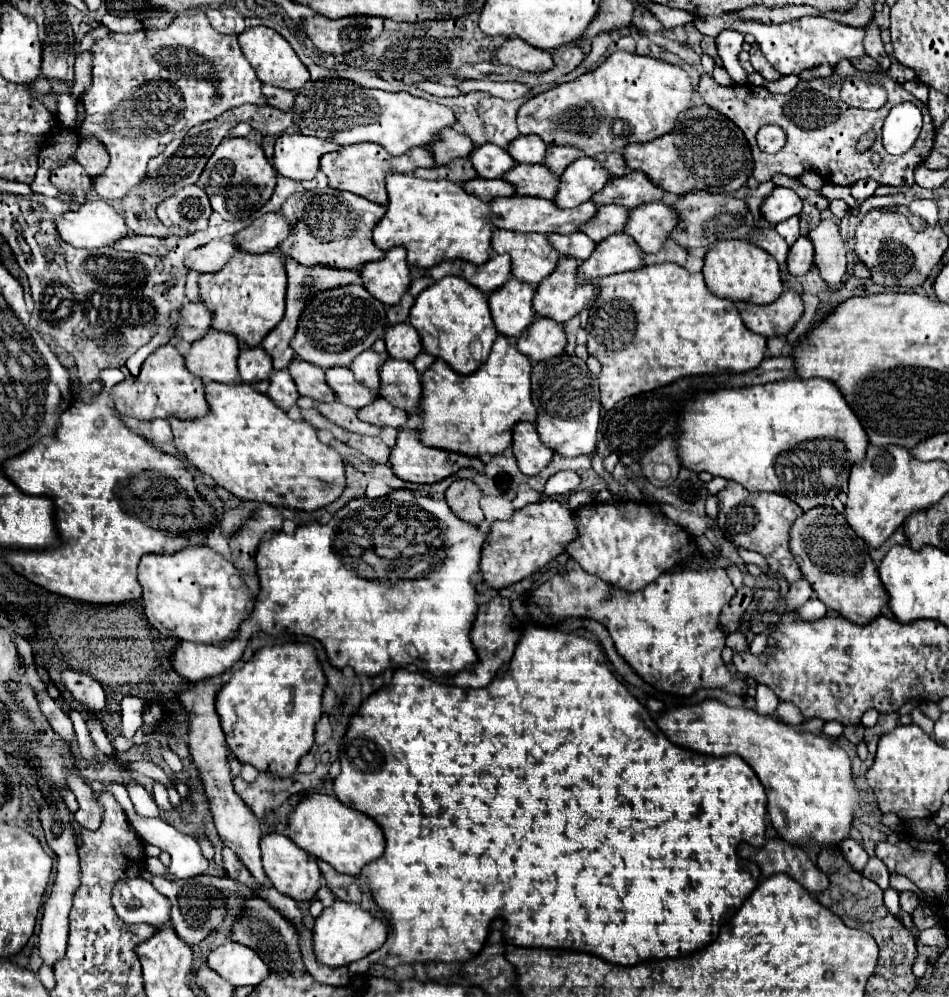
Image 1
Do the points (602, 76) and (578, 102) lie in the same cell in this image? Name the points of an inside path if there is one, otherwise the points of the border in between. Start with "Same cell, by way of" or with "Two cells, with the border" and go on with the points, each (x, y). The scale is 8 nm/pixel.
Same cell, by way of (585, 95)

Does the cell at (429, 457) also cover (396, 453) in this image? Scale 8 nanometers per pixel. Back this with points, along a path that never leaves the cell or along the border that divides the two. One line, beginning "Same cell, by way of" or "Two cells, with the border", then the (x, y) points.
Same cell, by way of (405, 451)

